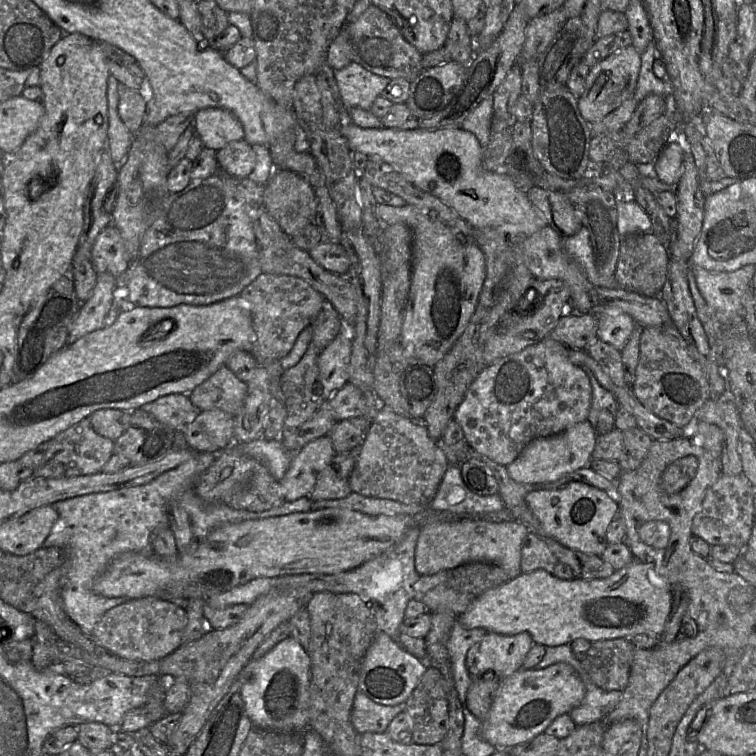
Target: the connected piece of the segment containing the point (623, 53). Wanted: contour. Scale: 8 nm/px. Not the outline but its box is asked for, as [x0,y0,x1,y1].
[577,45,641,124]

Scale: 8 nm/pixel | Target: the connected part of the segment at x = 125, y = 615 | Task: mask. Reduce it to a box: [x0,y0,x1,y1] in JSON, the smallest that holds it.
[91,597,186,661]

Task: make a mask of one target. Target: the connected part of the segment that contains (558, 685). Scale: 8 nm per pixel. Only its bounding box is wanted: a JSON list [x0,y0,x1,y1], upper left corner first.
[481,662,585,750]

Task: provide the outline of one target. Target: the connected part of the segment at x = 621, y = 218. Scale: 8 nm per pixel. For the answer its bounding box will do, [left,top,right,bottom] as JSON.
[617,200,653,237]

